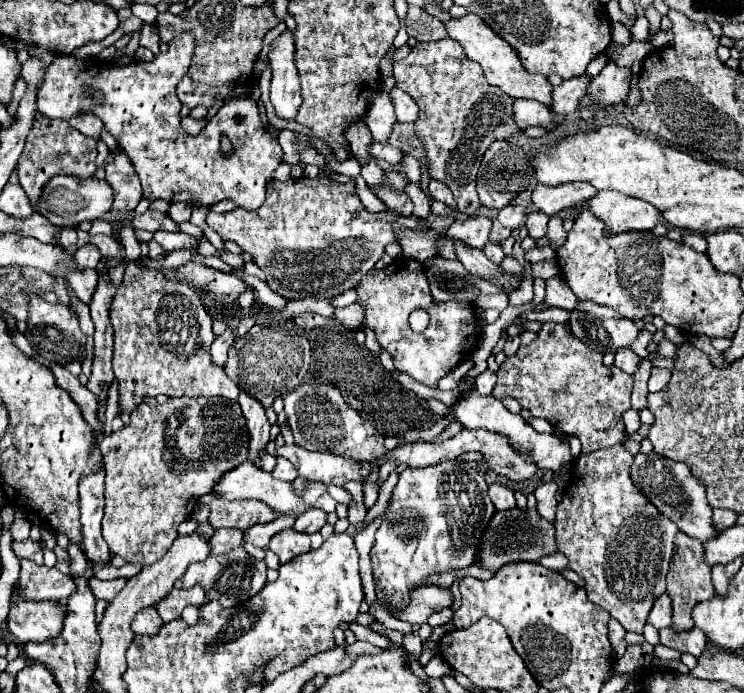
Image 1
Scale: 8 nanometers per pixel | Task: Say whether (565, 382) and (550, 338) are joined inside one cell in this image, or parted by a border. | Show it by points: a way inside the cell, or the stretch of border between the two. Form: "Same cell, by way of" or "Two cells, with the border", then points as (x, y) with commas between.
Same cell, by way of (547, 361)

